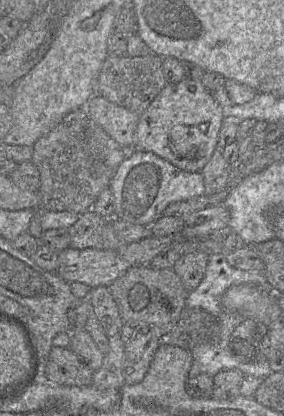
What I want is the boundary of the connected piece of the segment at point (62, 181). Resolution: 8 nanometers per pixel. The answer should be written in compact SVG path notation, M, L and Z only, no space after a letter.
M85 109L68 113L52 130L33 145L32 161L40 173L39 206L34 209L28 232L40 239L43 231L41 218L46 212L72 212L83 214L92 209L100 193L109 188L115 169L94 158L86 143L89 116Z

